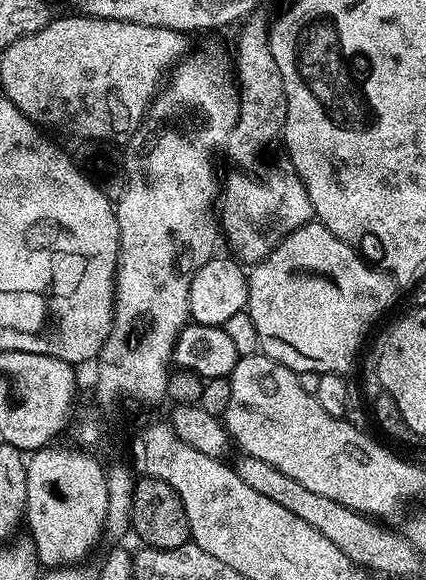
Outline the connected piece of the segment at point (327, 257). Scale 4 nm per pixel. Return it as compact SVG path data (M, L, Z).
M312 219L299 229L294 229L287 238L280 243L270 255L258 265L250 270L247 278L247 308L245 312L253 319L253 327L257 327L257 339L259 347L263 354L285 367L289 367L294 373L306 375L318 375L320 373L341 373L350 374L351 364L355 361L355 356L359 353L359 348L363 345L363 340L367 337L367 332L371 329L371 324L390 307L395 301L396 278L392 274L384 271L382 268L374 269L371 265L366 265L361 258L355 254L356 246L354 244L341 240L333 231L329 231L317 219Z

